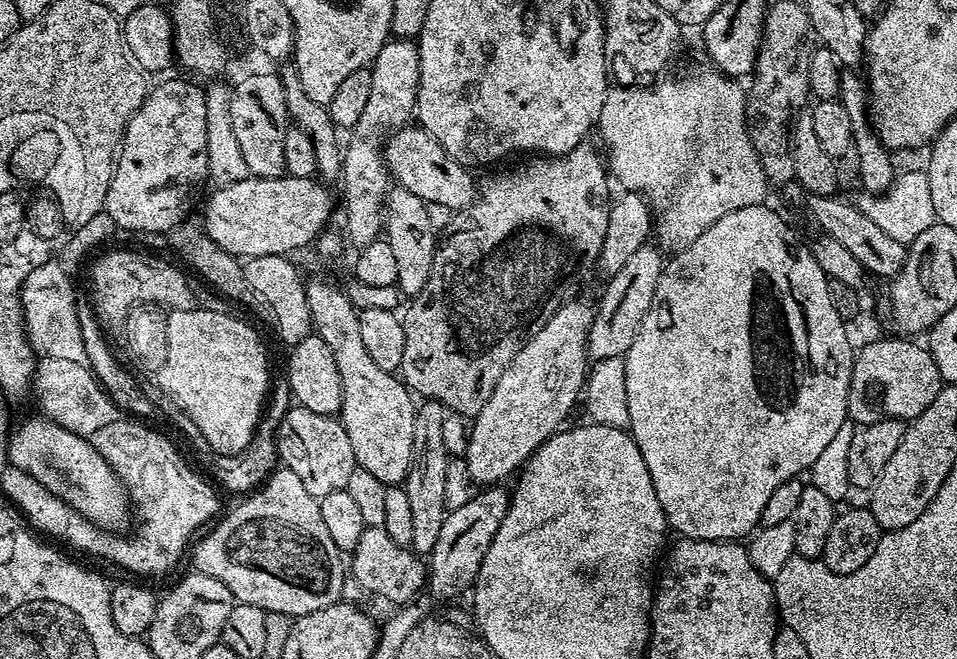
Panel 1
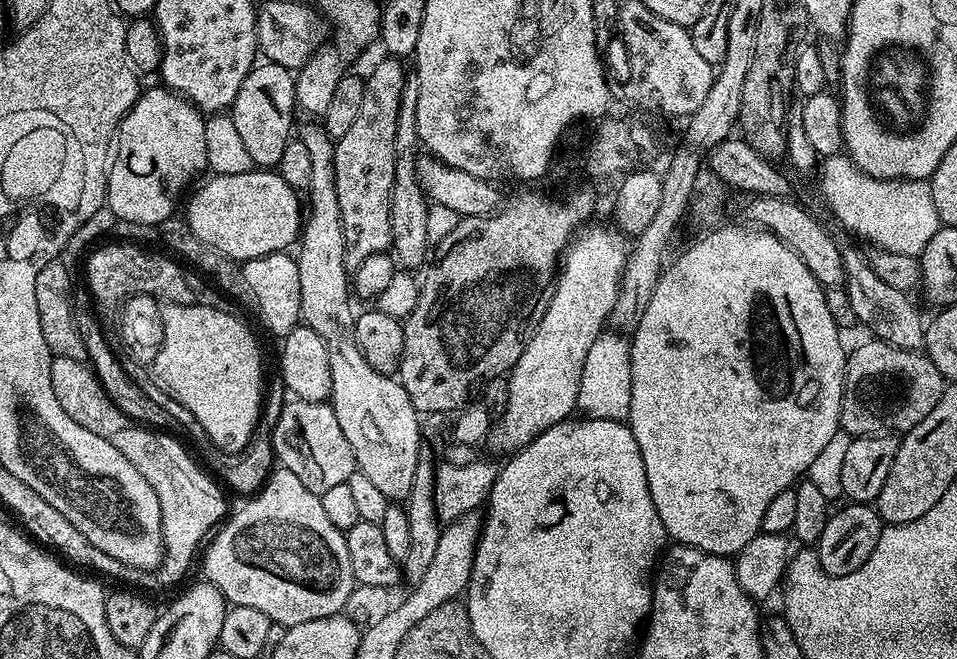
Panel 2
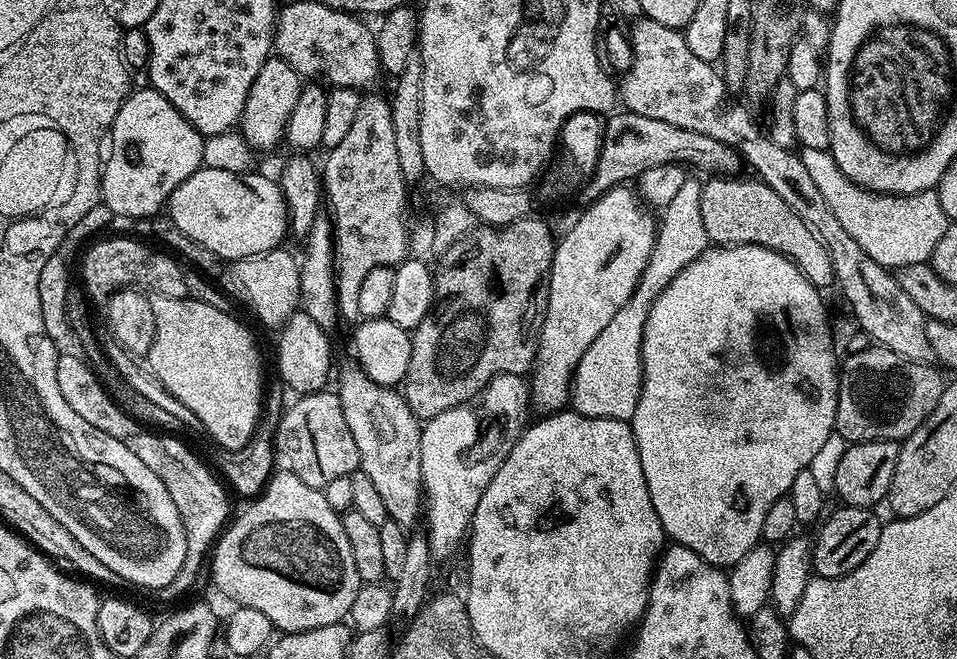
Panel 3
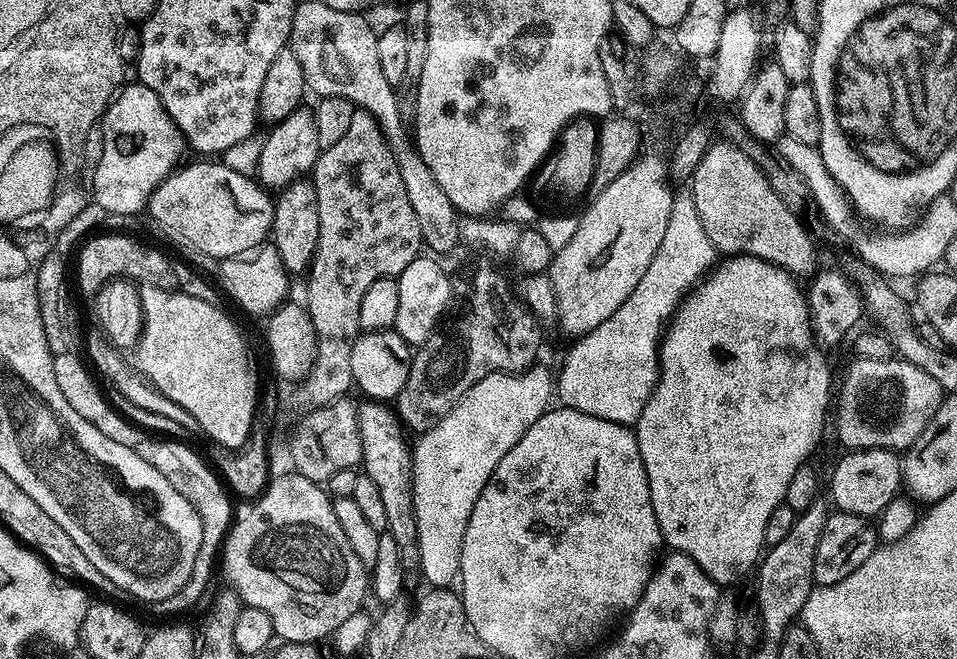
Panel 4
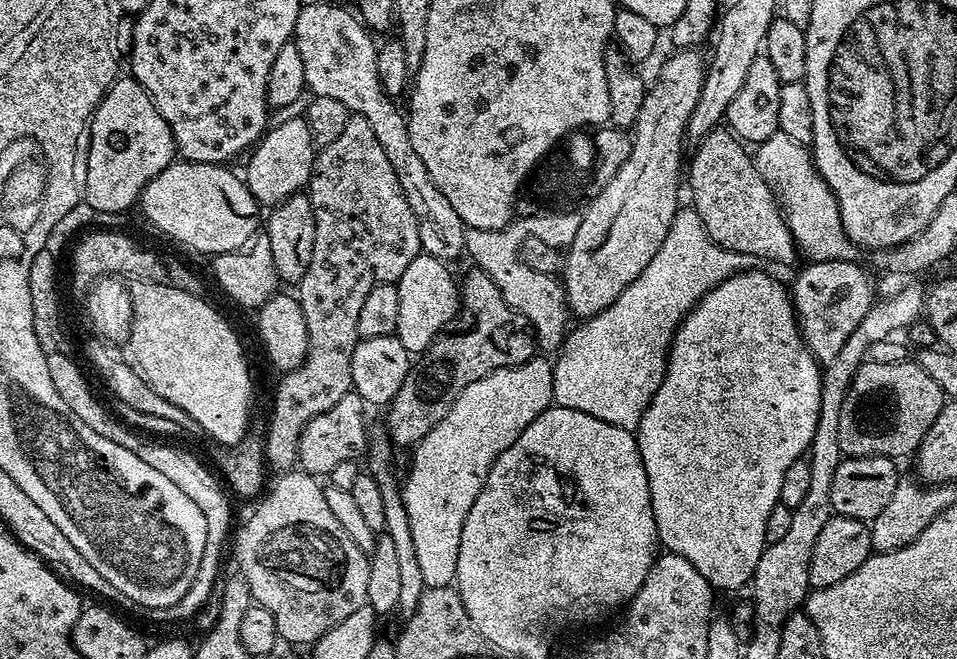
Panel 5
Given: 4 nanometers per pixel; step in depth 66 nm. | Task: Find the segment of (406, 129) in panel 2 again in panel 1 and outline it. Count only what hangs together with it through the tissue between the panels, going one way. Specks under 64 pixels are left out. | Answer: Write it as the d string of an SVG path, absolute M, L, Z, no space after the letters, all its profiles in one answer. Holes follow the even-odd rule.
M399 186L389 187L386 197L386 223L382 228L382 236L387 240L390 251L394 253L398 266L395 285L408 298L418 295L426 286L430 270L434 266L438 229L431 225L427 208L428 204L410 190Z

